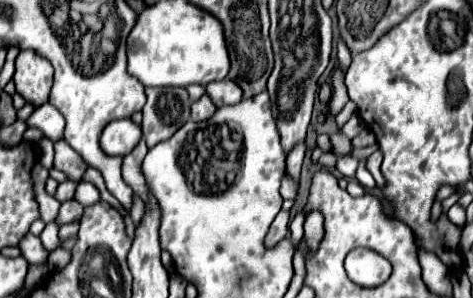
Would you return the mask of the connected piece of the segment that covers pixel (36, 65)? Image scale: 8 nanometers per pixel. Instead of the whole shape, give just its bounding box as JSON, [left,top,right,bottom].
[16,52,52,106]

